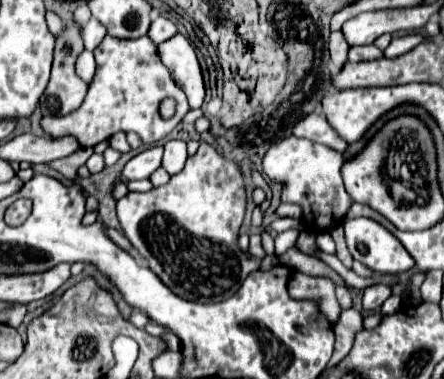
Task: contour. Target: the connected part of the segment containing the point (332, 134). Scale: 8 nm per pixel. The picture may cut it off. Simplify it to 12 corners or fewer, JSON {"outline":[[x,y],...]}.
{"outline":[[308,113],[292,125],[292,135],[324,143],[336,151],[346,141],[322,115]]}

